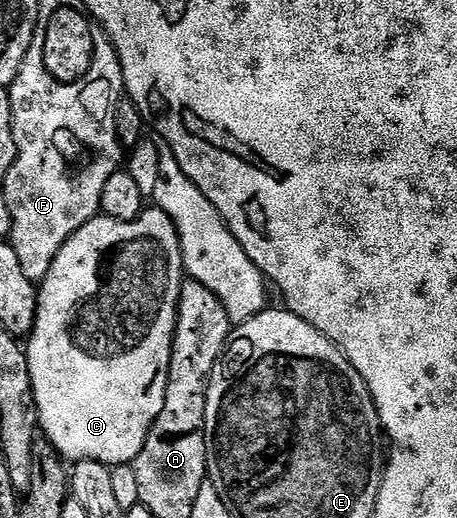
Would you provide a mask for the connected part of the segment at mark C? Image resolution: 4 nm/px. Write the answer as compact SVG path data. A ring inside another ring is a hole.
M155 208L145 209L132 222L119 222L113 218L97 216L90 219L85 226L78 228L66 244L54 256L54 264L50 264L50 272L46 272L44 281L39 283L36 295L36 319L34 328L26 339L28 363L30 364L30 380L36 397L36 407L40 413L40 430L43 437L52 441L54 448L69 463L101 462L109 468L126 466L135 463L136 457L142 452L144 441L152 430L156 417L166 404L166 388L170 372L170 356L172 341L176 331L176 309L180 299L180 285L186 281L184 261L180 251L180 237L166 212Z

